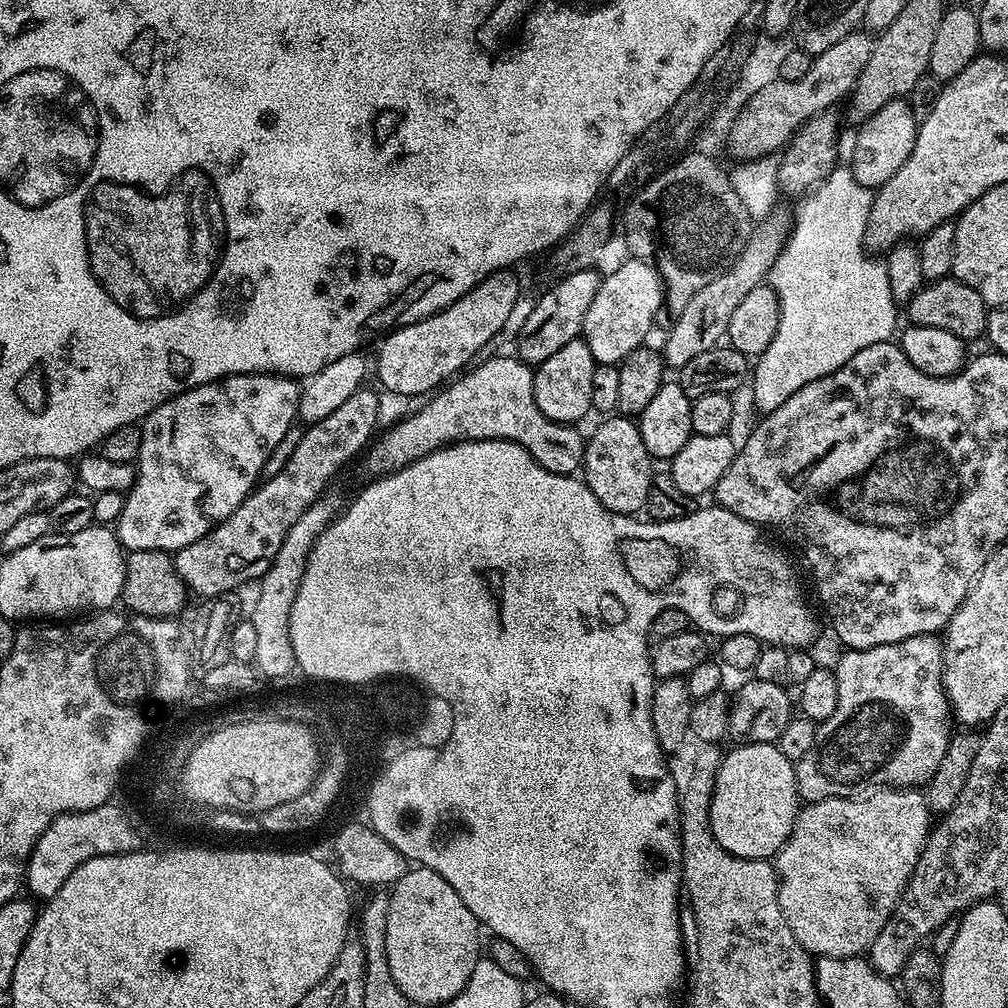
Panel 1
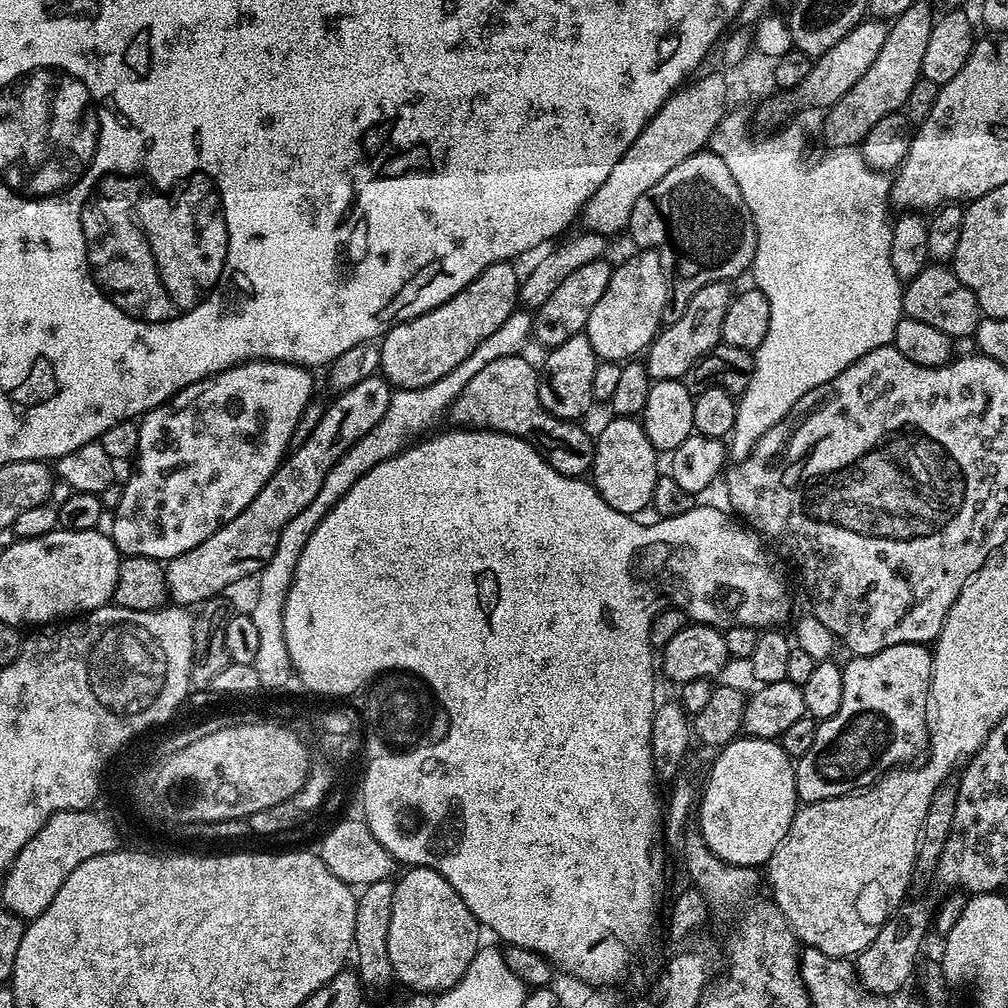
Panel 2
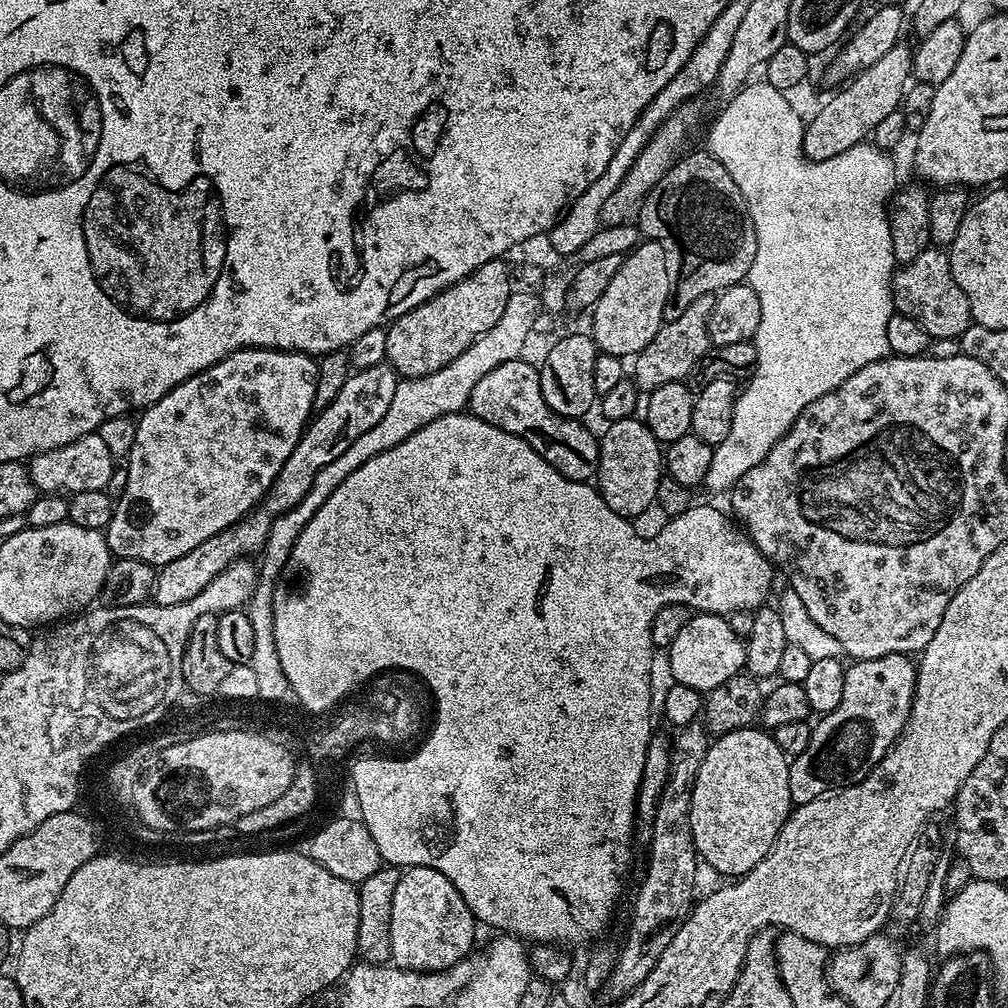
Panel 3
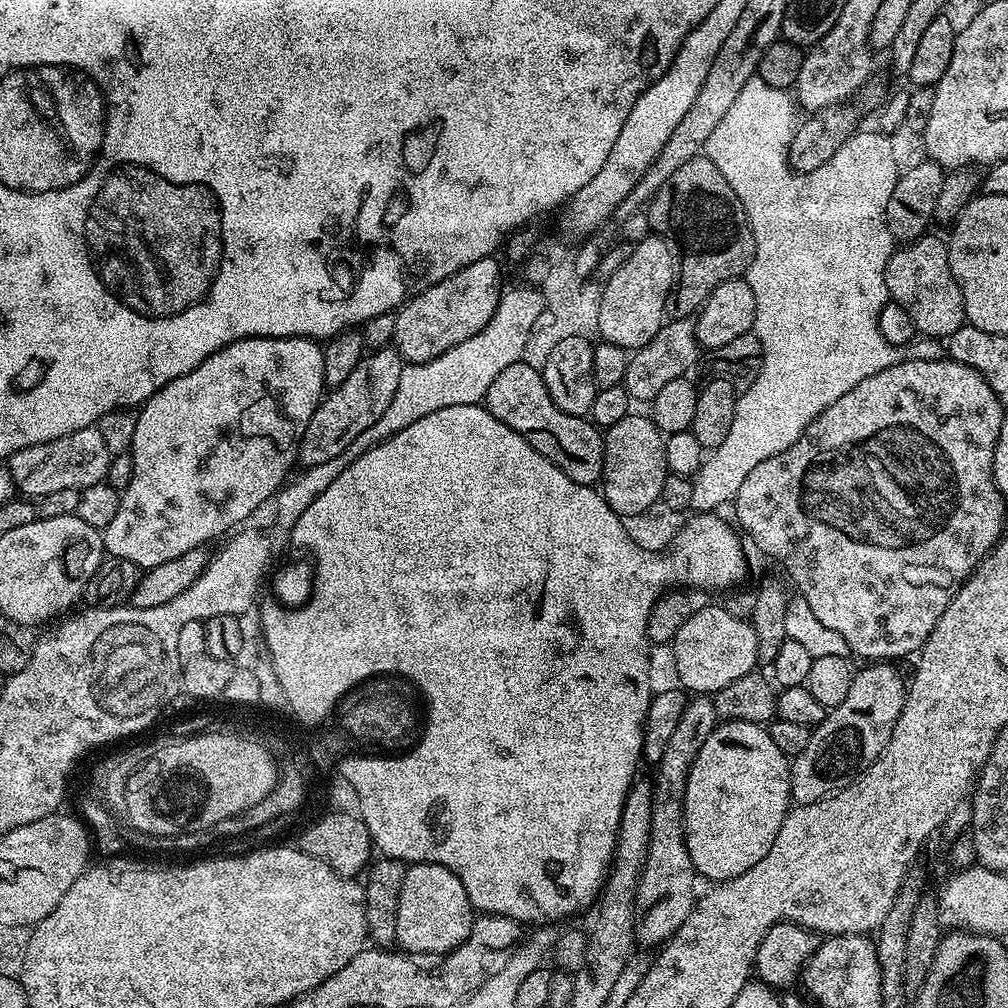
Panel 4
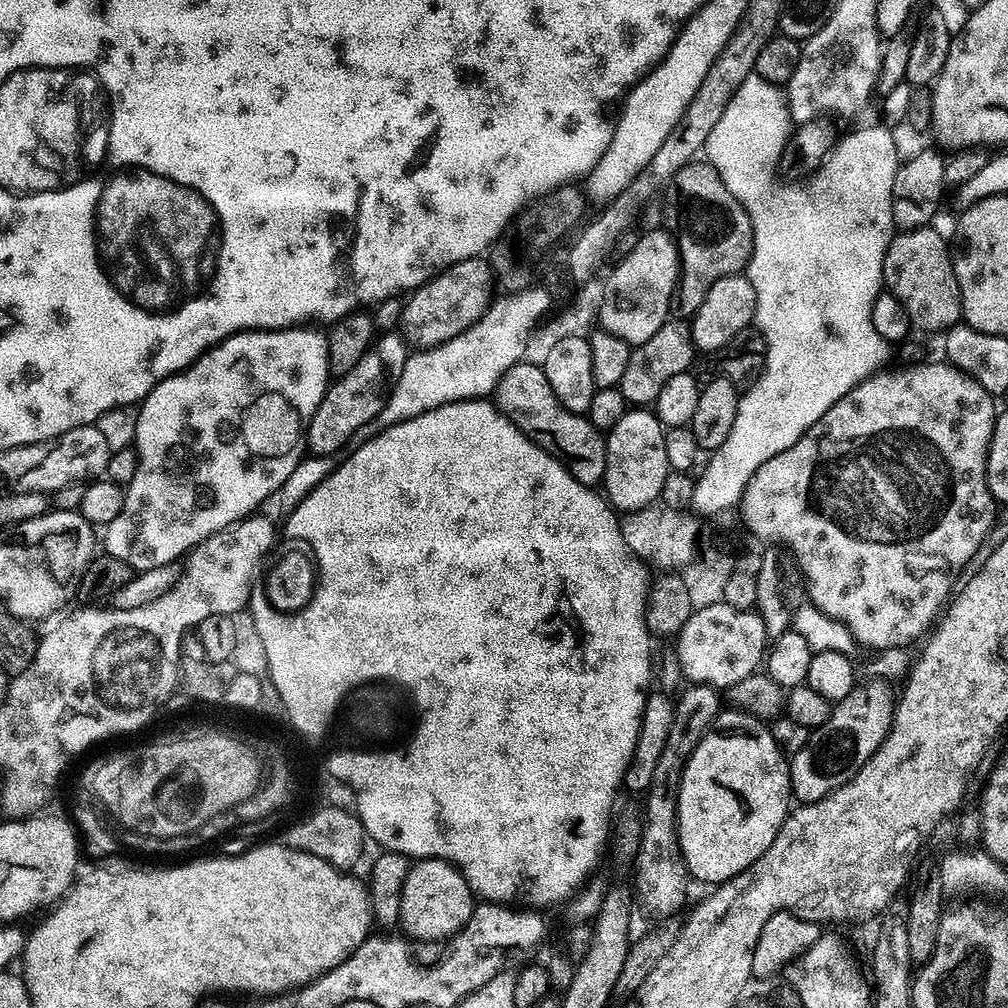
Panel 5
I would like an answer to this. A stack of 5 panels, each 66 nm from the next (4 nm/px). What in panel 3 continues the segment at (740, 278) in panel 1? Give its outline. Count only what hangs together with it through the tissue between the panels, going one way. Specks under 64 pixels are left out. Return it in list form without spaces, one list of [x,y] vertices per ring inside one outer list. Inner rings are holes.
[[[703,296],[686,310],[682,310],[682,318],[674,318],[660,327],[658,334],[650,338],[650,346],[642,349],[630,364],[630,379],[641,393],[652,392],[658,386],[666,386],[666,382],[683,381],[684,375],[710,352],[708,339],[708,319],[712,313],[712,296]]]

